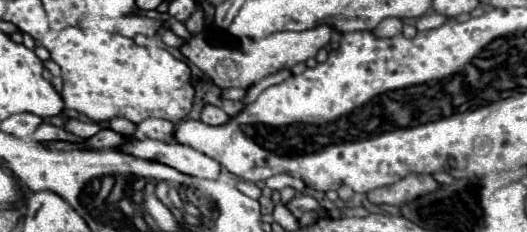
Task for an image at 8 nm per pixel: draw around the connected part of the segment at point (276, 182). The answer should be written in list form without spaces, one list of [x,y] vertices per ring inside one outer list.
[[[278,174],[278,176],[268,178],[268,180],[266,180],[266,186],[268,186],[270,190],[282,190],[282,188],[290,186],[290,188],[294,188],[296,192],[302,192],[302,190],[306,188],[302,180],[298,180],[298,178],[294,178],[294,176],[288,176],[288,174]]]

